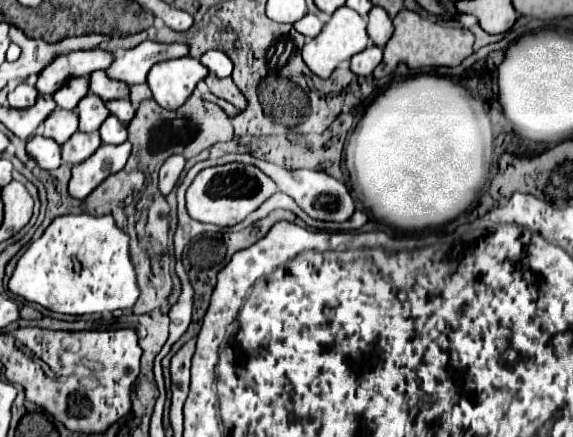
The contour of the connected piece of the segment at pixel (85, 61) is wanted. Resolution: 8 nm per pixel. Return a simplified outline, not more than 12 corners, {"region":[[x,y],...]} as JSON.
{"region":[[73,51],[51,61],[37,79],[43,97],[71,77],[111,65],[107,51]]}

